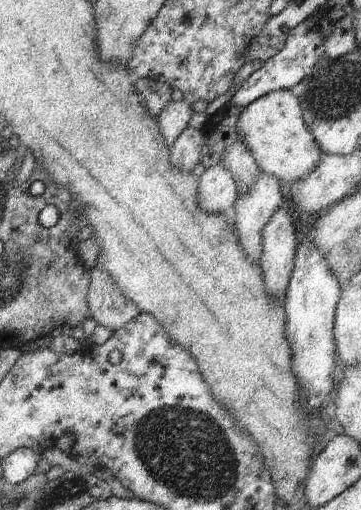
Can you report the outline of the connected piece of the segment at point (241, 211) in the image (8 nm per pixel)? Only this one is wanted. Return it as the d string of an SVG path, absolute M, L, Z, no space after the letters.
M260 170L248 192L234 203L232 219L238 241L244 248L244 254L259 266L263 229L283 198L279 179Z

